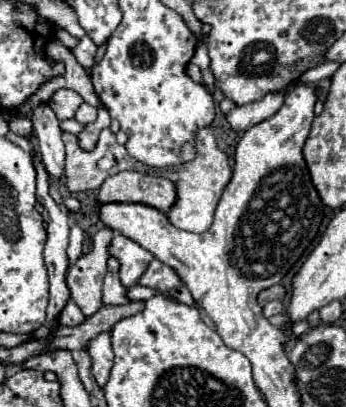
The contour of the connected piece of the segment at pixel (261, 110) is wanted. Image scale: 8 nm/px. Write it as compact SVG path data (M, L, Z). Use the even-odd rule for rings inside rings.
M269 93L263 101L235 107L233 111L227 113L227 123L231 125L233 131L247 131L253 125L275 115L277 109L283 105L283 99L285 99L283 93Z

